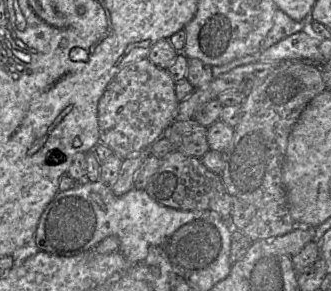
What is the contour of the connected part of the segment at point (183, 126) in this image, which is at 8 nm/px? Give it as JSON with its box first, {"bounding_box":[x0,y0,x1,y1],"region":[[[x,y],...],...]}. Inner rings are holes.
{"bounding_box":[162,119,210,157],"region":[[[194,119],[175,120],[162,134],[174,146],[174,151],[188,156],[203,157],[210,150],[207,141],[207,128]]]}

